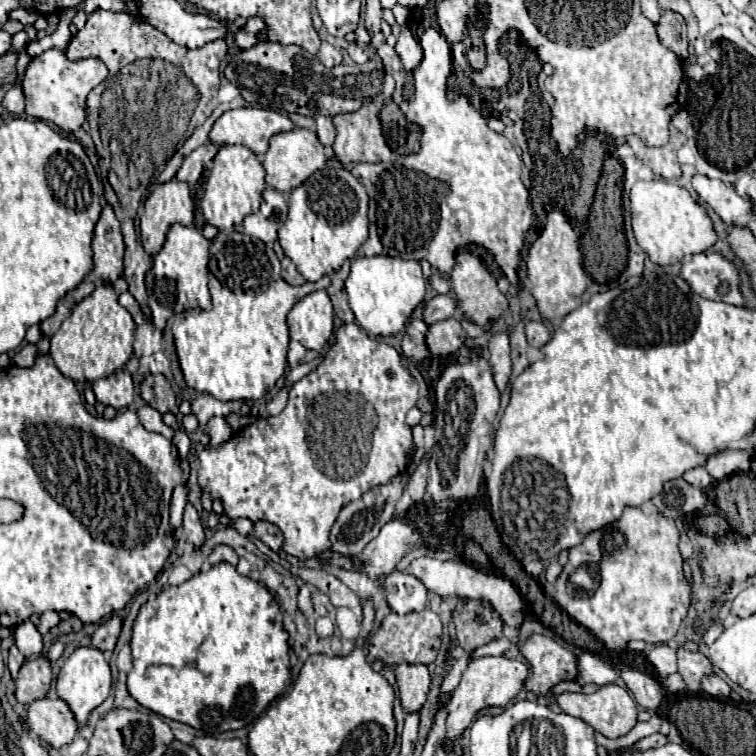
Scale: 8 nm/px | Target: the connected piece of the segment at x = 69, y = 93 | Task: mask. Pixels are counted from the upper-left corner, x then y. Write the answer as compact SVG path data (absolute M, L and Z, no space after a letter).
M47 50L41 56L35 56L25 72L23 78L23 94L25 94L25 114L53 122L65 132L75 132L85 122L85 98L87 94L107 78L107 66L97 58L87 58L79 62L67 60L65 52L61 50Z

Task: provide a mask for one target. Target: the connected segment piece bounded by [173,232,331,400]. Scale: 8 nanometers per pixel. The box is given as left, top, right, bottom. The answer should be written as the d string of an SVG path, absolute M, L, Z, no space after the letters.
M229 232L229 234L217 234L213 240L211 240L211 246L209 246L209 272L211 272L211 278L209 278L209 290L211 290L212 309L204 311L199 308L185 310L177 312L175 314L175 324L173 324L173 336L175 336L175 346L177 346L177 356L179 356L179 364L181 364L181 370L185 374L185 382L189 388L195 388L199 392L207 392L211 396L215 396L217 400L255 400L255 398L261 398L265 396L273 386L275 382L283 376L285 368L287 368L287 350L289 350L289 330L287 330L287 314L289 310L293 308L293 304L297 300L301 300L303 296L315 292L317 288L327 288L329 286L329 276L323 276L321 280L317 282L307 282L307 284L301 284L301 286L291 286L287 284L281 274L279 274L279 258L275 256L275 252L271 250L271 244L265 244L261 240L255 240L247 234L241 234L241 232Z

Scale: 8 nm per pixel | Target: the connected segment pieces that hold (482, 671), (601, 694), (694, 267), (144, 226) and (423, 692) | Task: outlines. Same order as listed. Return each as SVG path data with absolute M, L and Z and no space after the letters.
M483 656L471 660L469 668L465 670L459 686L451 694L451 702L447 706L449 716L447 716L447 736L451 742L455 742L467 726L471 726L473 718L477 716L479 710L485 706L505 706L511 702L517 692L523 688L525 680L529 676L529 666L525 662L507 658L507 656Z
M607 684L601 686L597 692L593 694L583 694L583 692L563 692L555 696L557 706L577 718L583 718L585 722L589 722L597 732L601 732L607 738L619 738L625 736L637 722L637 704L633 700L633 696L619 684Z
M705 250L683 262L681 278L685 278L691 290L699 296L735 306L743 304L743 294L739 290L739 268L715 250Z
M169 180L169 182L161 184L145 202L145 210L141 216L141 244L147 254L155 256L163 248L167 230L173 224L193 226L193 200L191 200L189 186L185 182L177 182L177 180Z
M399 664L395 668L399 696L405 712L417 712L427 700L429 692L429 670L425 664Z

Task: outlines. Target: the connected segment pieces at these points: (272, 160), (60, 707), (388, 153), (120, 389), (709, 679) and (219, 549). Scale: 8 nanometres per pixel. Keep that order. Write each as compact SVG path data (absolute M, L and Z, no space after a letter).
M293 128L289 132L279 132L269 140L269 150L265 152L263 158L263 168L267 172L267 184L281 190L281 192L291 192L299 184L303 184L313 172L323 168L327 162L323 154L323 144L319 144L319 138L315 136L313 130L307 128Z
M35 700L27 706L27 724L33 734L37 734L41 740L51 744L53 748L61 748L73 742L77 734L77 720L67 708L65 700Z
M367 106L351 114L339 114L333 118L337 138L333 144L335 156L343 166L359 162L391 162L397 154L387 146L379 116Z
M119 370L115 374L111 374L109 378L101 378L93 382L93 392L97 402L105 404L105 406L113 406L117 410L127 408L133 404L133 380L131 374L127 370Z
M717 674L703 676L701 688L703 688L703 692L707 692L709 696L715 696L715 698L727 698L729 692L731 692L729 684L727 684L723 678L719 678Z
M219 544L219 546L215 546L213 548L213 552L209 554L209 562L215 566L215 564L219 564L219 562L229 562L229 564L237 564L237 560L239 560L239 556L235 554L235 550L231 548L231 546L225 546L225 544Z

